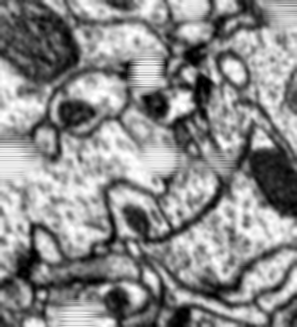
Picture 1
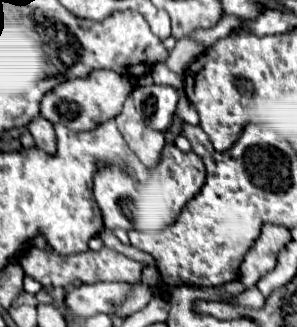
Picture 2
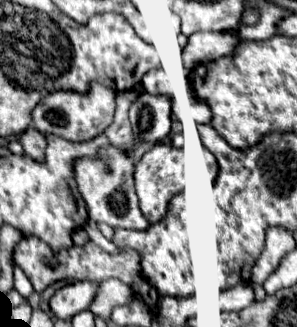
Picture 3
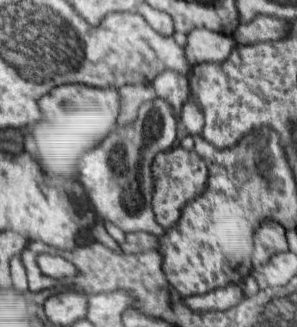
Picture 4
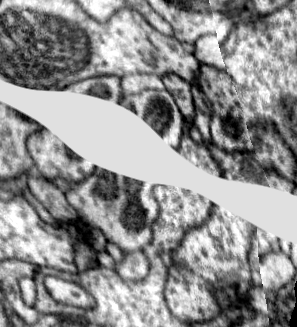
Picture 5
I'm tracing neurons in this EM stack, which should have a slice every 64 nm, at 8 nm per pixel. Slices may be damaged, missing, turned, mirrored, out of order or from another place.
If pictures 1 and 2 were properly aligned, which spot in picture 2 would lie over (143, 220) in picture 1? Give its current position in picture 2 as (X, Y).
(131, 211)

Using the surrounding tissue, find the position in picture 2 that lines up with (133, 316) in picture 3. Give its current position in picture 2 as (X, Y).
(149, 319)

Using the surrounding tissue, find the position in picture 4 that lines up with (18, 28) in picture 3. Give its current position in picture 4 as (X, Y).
(26, 25)

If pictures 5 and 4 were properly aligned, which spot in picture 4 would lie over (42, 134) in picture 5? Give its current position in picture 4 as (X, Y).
(50, 97)

